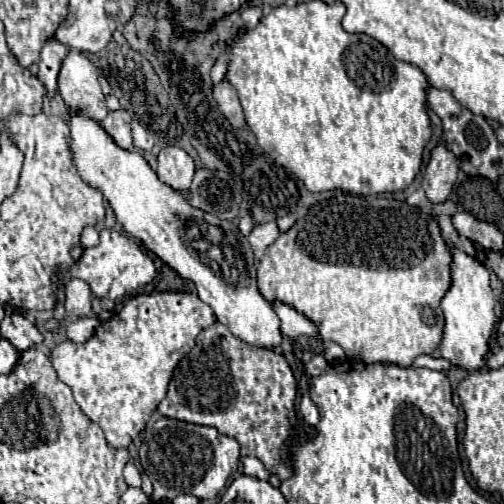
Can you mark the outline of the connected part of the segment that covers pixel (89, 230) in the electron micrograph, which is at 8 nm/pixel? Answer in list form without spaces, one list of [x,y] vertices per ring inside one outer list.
[[[86,227],[82,231],[82,241],[80,243],[82,243],[82,249],[98,245],[98,229],[96,227]]]

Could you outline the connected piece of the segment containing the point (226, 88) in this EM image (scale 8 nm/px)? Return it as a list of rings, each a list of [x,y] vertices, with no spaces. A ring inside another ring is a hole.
[[[222,81],[220,85],[214,87],[214,101],[218,103],[220,113],[228,119],[230,125],[234,125],[236,129],[244,129],[246,127],[238,95],[236,95],[236,91],[232,89],[232,85],[228,81]]]

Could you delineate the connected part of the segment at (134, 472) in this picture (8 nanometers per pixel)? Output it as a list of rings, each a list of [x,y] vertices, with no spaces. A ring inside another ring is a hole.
[[[128,463],[126,467],[124,467],[124,481],[130,485],[130,487],[140,487],[140,471],[132,465],[132,463]]]

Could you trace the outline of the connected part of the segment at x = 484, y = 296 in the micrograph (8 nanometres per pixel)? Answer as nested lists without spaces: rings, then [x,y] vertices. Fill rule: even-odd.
[[[450,247],[452,255],[452,283],[440,301],[444,311],[444,335],[440,341],[440,353],[444,359],[460,365],[464,371],[476,371],[484,367],[484,359],[494,335],[496,315],[494,315],[494,291],[490,287],[490,269],[486,269],[478,259]]]

